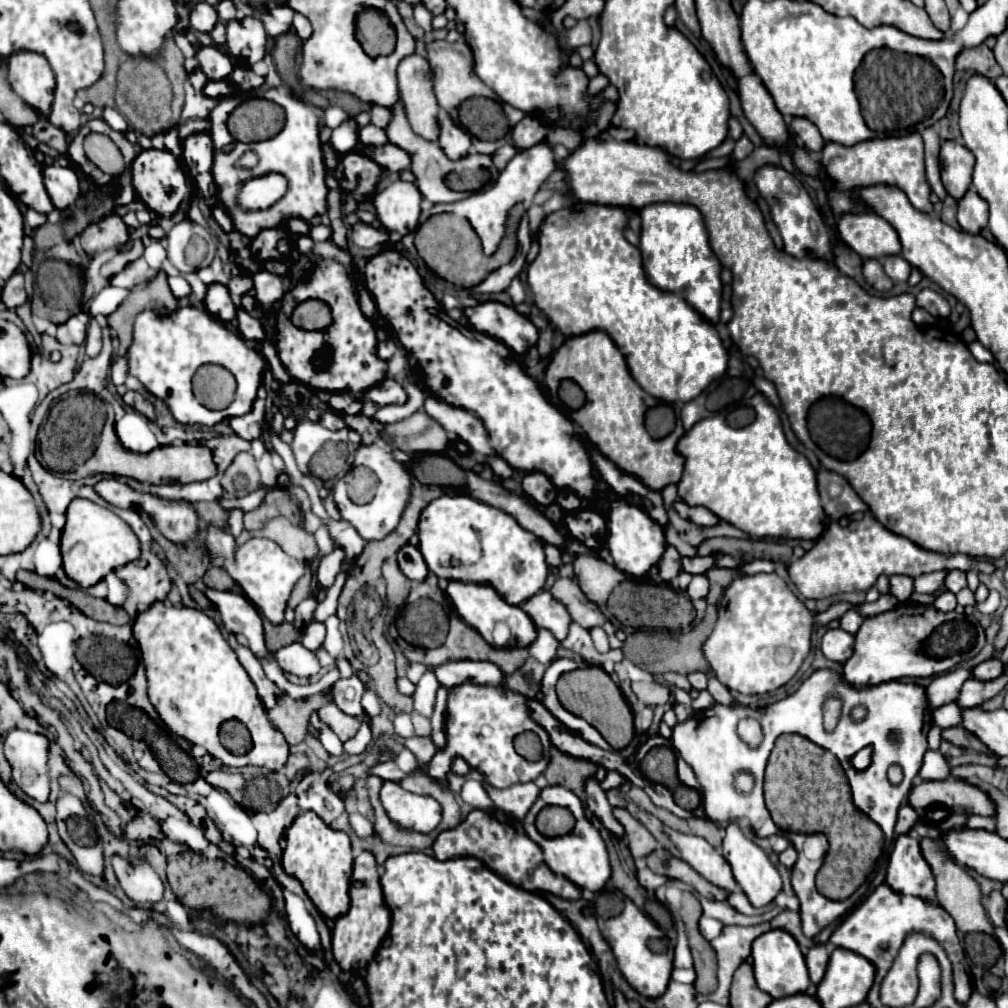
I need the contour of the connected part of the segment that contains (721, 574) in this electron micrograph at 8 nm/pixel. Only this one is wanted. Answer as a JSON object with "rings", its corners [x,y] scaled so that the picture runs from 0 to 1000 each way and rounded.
{"rings":[[[705,563],[699,571],[705,577],[705,587],[701,591],[701,597],[703,599],[711,599],[713,593],[717,591],[717,585],[725,579],[727,573],[731,573],[731,567],[723,565],[723,563]]]}

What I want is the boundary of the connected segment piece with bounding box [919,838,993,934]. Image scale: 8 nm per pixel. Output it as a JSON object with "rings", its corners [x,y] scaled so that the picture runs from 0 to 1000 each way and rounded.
{"rings":[[[914,831],[912,833],[914,839],[914,847],[920,853],[920,857],[924,859],[924,865],[928,869],[928,893],[930,897],[939,903],[943,907],[943,911],[947,913],[949,925],[951,927],[959,927],[959,925],[975,925],[975,927],[985,927],[985,919],[977,909],[977,903],[973,899],[973,883],[971,877],[959,867],[957,861],[949,859],[936,843],[936,839],[930,833],[924,831]]]}

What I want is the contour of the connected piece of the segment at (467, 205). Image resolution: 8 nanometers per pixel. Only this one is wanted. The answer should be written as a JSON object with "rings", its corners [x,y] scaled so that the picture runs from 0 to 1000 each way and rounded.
{"rings":[[[535,141],[525,149],[513,151],[505,163],[495,171],[495,177],[491,179],[491,185],[487,185],[487,188],[479,188],[479,190],[471,190],[455,200],[447,200],[447,202],[422,202],[420,210],[418,210],[418,218],[424,218],[430,212],[436,210],[449,210],[455,212],[459,216],[463,216],[469,224],[469,228],[475,232],[477,240],[479,240],[479,248],[481,250],[491,250],[493,244],[497,242],[497,238],[503,232],[503,214],[505,208],[511,202],[527,202],[529,194],[533,192],[533,188],[537,187],[537,183],[551,171],[553,163],[551,163],[551,155],[549,149],[543,141]]]}

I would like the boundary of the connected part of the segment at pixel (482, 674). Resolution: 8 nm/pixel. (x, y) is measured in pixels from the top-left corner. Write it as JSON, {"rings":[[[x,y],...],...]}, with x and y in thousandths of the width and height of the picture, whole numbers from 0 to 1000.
{"rings":[[[467,655],[441,657],[441,659],[432,661],[430,669],[434,671],[436,679],[441,681],[443,685],[447,685],[459,677],[499,681],[499,667],[487,657],[467,657]]]}

